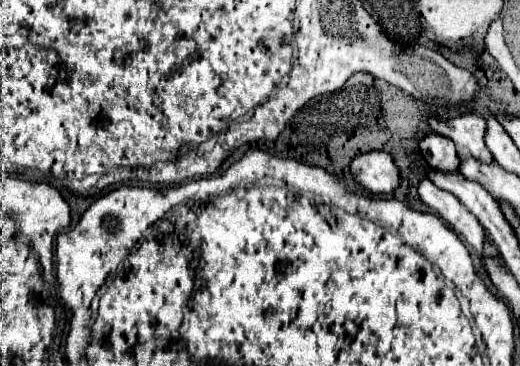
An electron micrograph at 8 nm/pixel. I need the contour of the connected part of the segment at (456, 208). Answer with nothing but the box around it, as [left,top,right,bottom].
[418,178,490,252]

